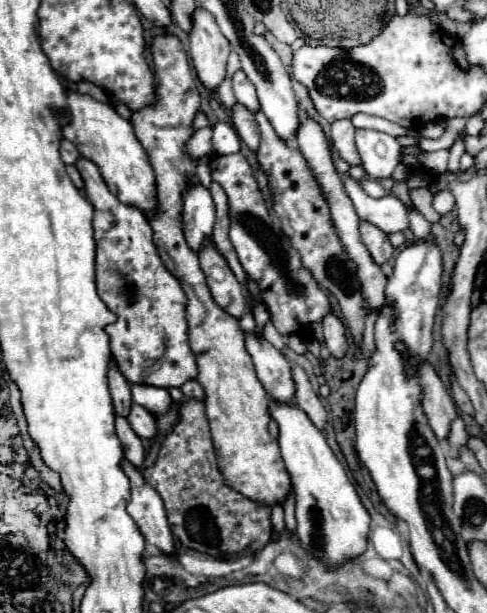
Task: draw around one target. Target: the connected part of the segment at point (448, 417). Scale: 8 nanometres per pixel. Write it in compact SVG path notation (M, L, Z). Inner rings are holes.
M429 362L421 364L417 370L423 386L423 410L427 414L427 420L439 440L445 440L451 432L451 422L457 418L457 408L453 398L447 394L443 382L435 374Z

